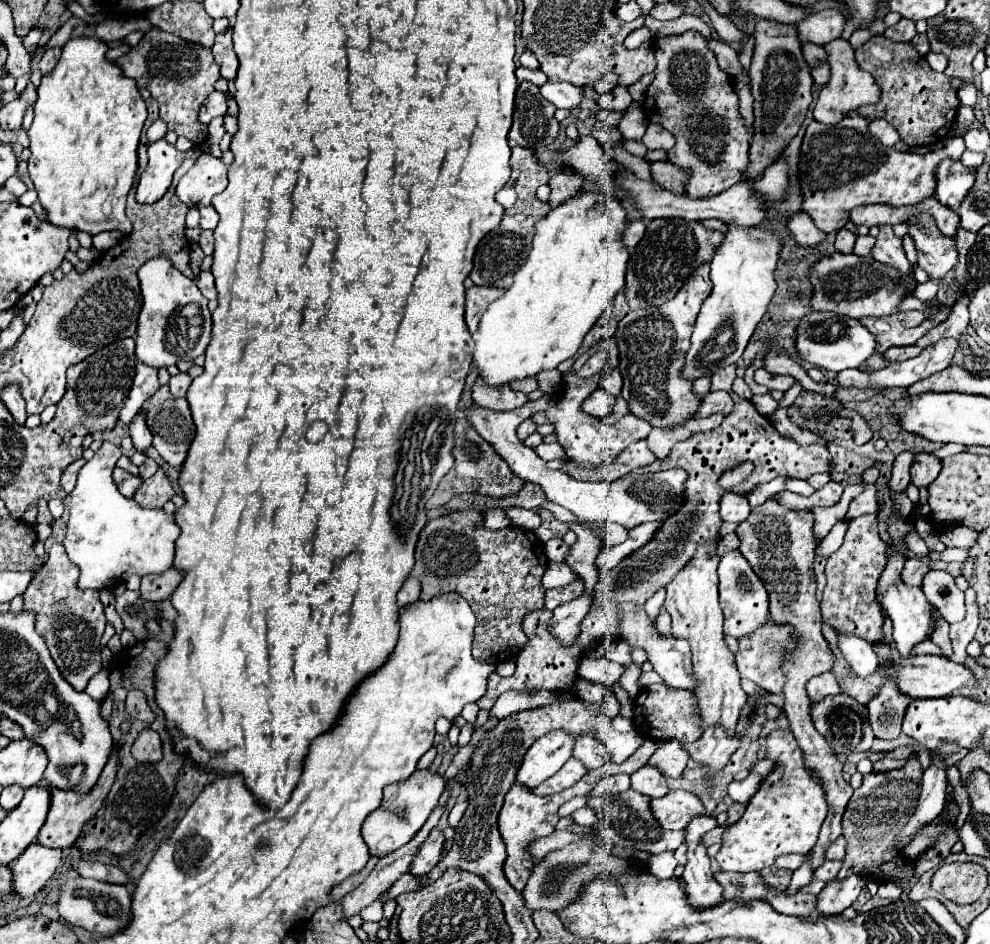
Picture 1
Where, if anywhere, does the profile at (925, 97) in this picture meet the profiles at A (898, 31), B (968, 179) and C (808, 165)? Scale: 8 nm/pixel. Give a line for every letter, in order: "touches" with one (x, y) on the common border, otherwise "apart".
A: touches (895, 40)
B: apart
C: touches (861, 116)

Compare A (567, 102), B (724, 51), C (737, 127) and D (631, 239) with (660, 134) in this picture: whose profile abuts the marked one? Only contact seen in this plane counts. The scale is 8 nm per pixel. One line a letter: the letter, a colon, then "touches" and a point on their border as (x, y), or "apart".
A: apart
B: apart
C: touches (666, 130)
D: apart

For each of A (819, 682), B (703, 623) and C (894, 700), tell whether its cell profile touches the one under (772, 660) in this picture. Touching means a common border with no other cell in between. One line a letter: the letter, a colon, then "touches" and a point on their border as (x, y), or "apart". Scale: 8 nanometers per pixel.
A: apart
B: touches (737, 667)
C: apart

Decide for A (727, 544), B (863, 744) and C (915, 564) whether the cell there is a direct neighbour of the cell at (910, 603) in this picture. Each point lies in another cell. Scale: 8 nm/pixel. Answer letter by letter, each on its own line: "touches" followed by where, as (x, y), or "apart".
A: apart
B: apart
C: touches (911, 586)

